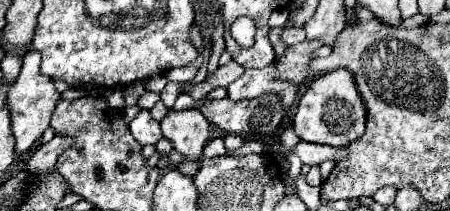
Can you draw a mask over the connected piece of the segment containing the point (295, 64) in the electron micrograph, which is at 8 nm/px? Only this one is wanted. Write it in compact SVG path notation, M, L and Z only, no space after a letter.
M309 40L295 44L287 50L287 56L277 60L277 68L279 68L279 76L283 76L283 80L293 82L293 84L301 84L307 76L307 72L303 72L303 68L307 68L307 64L311 62L311 52L317 50L321 44L311 44Z

